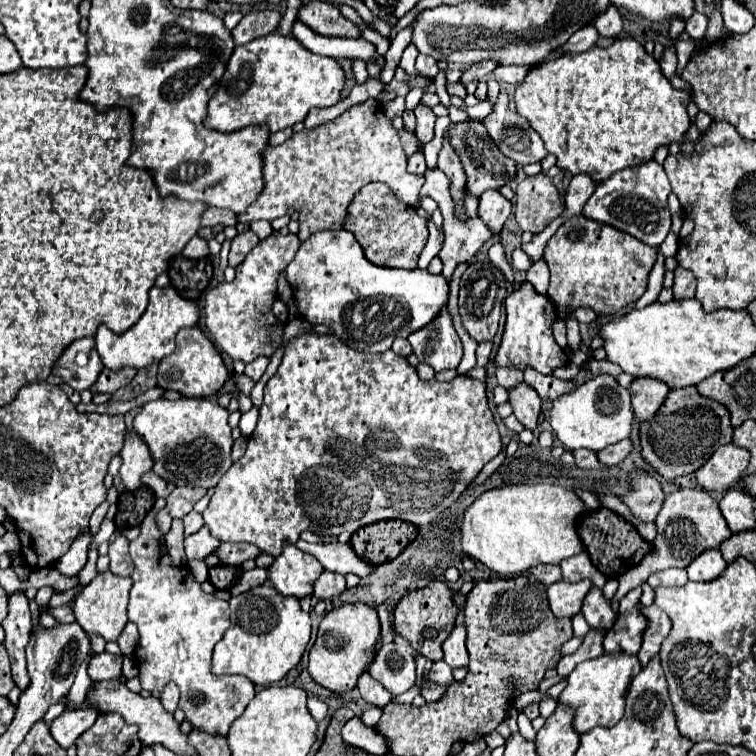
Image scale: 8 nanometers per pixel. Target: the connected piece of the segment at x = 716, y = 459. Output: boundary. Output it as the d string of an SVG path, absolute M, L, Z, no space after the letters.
M729 443L719 447L709 461L695 471L697 485L705 491L727 491L731 489L747 469L749 451Z

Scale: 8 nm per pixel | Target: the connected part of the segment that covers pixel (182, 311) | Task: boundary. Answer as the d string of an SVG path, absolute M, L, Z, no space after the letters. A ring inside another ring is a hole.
M153 287L149 291L149 307L143 313L143 317L125 333L113 333L109 327L101 325L97 329L95 341L97 341L97 351L105 367L109 369L143 369L153 363L159 363L163 357L171 355L175 351L175 335L181 327L193 327L199 321L199 307L183 299L173 287Z

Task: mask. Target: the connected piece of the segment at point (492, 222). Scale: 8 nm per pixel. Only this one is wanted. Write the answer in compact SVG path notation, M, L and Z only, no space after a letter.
M487 191L483 197L479 197L479 217L495 229L495 233L501 231L503 223L511 215L511 201L505 199L499 191Z

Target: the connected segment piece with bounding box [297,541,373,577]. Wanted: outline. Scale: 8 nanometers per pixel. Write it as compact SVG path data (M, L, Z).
M297 541L297 547L315 555L323 569L333 571L333 573L355 573L359 577L365 577L365 573L371 573L373 565L365 565L361 557L355 555L351 545L341 545L341 543L305 543Z

